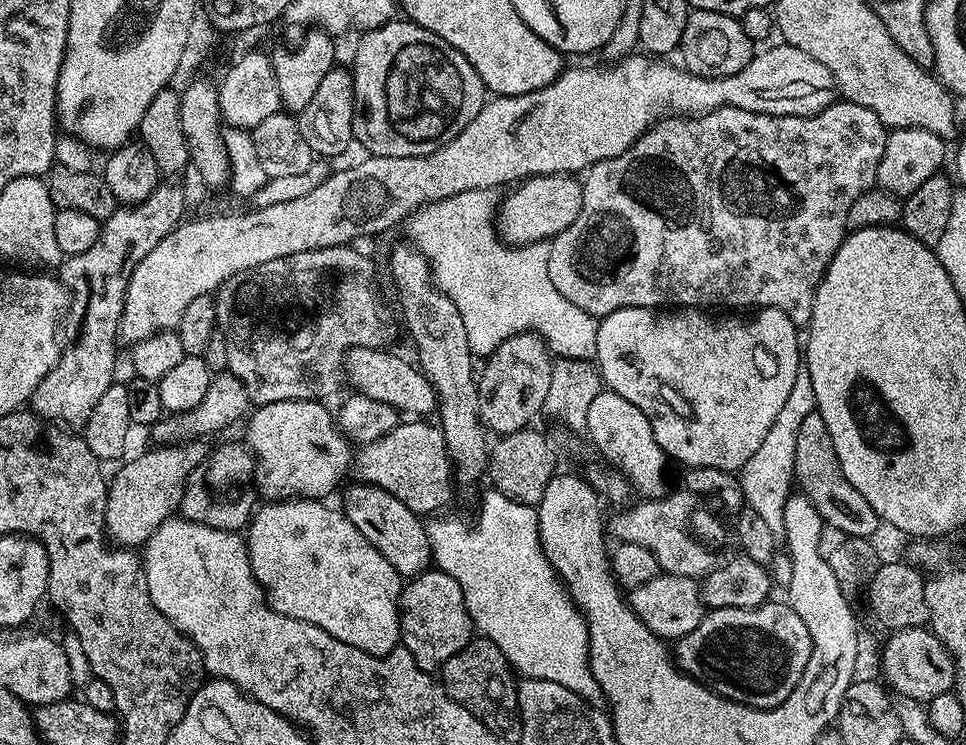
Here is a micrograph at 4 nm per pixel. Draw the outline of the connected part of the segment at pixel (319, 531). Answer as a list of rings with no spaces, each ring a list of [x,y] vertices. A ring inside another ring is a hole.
[[[281,500],[268,502],[253,515],[246,528],[246,543],[254,578],[264,590],[267,603],[278,614],[301,620],[326,630],[338,642],[354,646],[371,656],[389,656],[401,643],[400,589],[402,578],[362,538],[358,526],[344,516],[339,507],[327,508],[318,500]]]

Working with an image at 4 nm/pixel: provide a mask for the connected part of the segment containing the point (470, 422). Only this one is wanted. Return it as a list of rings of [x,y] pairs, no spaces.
[[[403,242],[392,252],[388,264],[392,267],[392,280],[396,283],[396,288],[400,291],[400,312],[404,315],[404,324],[408,327],[408,332],[412,335],[412,340],[416,346],[415,359],[418,367],[424,376],[436,388],[438,397],[438,427],[444,435],[448,459],[452,461],[452,471],[457,485],[476,484],[485,475],[490,455],[489,441],[484,441],[486,437],[486,425],[480,420],[478,414],[478,390],[476,382],[478,379],[477,369],[472,369],[472,359],[474,353],[466,326],[462,326],[462,316],[458,314],[458,308],[446,294],[442,294],[437,288],[435,279],[432,275],[432,268],[428,264],[428,259],[421,254],[417,248],[413,248],[411,243]]]

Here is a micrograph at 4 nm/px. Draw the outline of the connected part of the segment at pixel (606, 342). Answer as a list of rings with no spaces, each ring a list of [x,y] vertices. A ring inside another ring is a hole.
[[[681,307],[679,310],[657,310],[655,308],[623,308],[614,310],[614,314],[603,317],[597,326],[597,352],[616,352],[616,364],[656,364],[656,392],[668,392],[668,448],[664,451],[665,456],[676,460],[688,468],[701,468],[710,466],[718,470],[736,472],[743,468],[746,462],[750,462],[750,457],[754,455],[754,450],[762,446],[762,438],[766,438],[770,426],[774,426],[774,418],[778,418],[778,413],[782,411],[782,405],[786,402],[790,390],[794,386],[794,378],[798,378],[798,370],[802,366],[802,336],[794,322],[782,314],[782,310],[777,308],[762,308],[755,313],[753,320],[739,320],[736,314],[709,314],[707,311]],[[688,392],[688,400],[696,400],[696,428],[688,424],[688,428],[680,428],[676,420],[684,420],[684,412],[680,412],[680,396]]]

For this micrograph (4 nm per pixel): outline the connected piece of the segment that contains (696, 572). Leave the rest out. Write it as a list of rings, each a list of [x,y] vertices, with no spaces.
[[[687,490],[669,491],[663,500],[641,499],[641,504],[633,503],[625,507],[617,514],[613,520],[609,519],[606,524],[607,531],[610,533],[613,541],[625,544],[634,542],[634,546],[643,546],[650,550],[654,558],[658,558],[661,569],[675,576],[690,576],[693,578],[703,578],[708,573],[713,572],[725,559],[724,543],[728,540],[728,532],[724,529],[724,524],[703,504],[701,497],[697,493]]]

